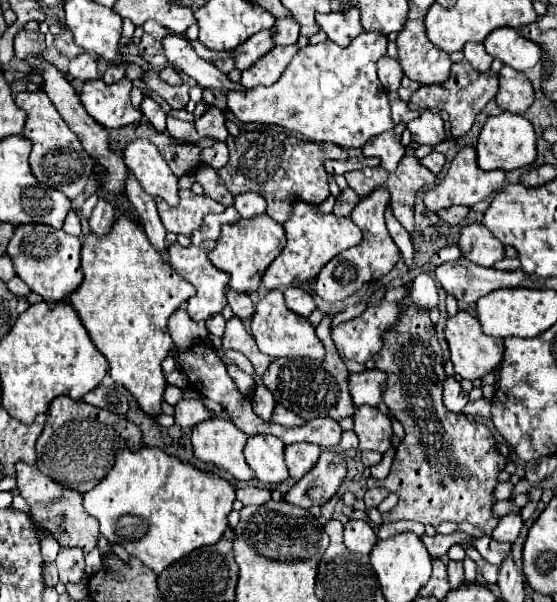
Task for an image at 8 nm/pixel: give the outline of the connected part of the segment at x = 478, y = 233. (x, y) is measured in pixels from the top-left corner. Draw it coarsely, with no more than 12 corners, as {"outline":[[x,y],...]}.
{"outline":[[481,223],[465,225],[457,245],[471,263],[493,267],[505,257]]}

